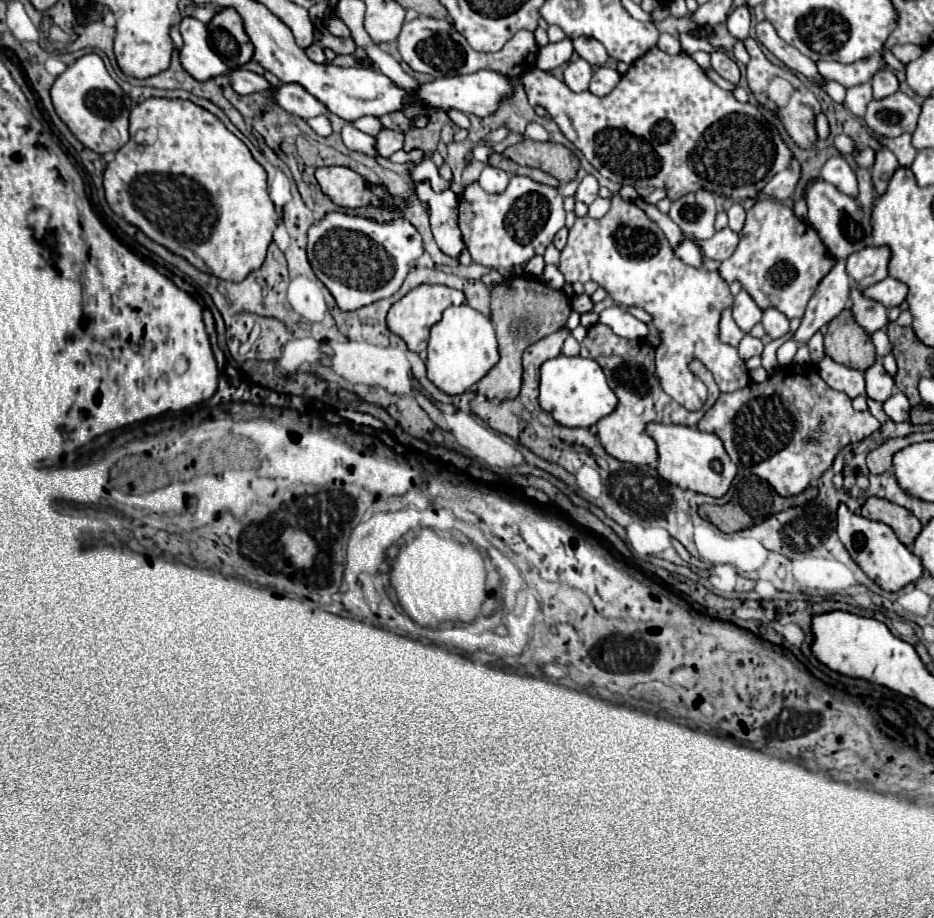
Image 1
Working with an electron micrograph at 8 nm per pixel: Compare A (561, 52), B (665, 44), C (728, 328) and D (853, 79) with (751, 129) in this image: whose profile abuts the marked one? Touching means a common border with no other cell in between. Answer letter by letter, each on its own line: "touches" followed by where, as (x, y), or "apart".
A: touches (541, 69)
B: touches (666, 52)
C: apart
D: apart

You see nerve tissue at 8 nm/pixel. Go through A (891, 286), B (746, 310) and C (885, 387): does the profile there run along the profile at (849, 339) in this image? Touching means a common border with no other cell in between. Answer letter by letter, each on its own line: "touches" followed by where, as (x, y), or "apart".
A: apart
B: apart
C: touches (869, 365)

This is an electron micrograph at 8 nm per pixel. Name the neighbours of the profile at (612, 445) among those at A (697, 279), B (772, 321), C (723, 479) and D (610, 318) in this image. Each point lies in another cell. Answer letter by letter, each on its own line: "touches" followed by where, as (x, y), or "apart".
A: touches (696, 377)
B: apart
C: touches (655, 441)
D: touches (618, 334)

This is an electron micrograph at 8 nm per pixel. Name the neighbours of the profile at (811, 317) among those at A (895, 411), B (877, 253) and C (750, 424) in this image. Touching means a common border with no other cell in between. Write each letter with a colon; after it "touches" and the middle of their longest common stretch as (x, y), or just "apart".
A: apart
B: touches (847, 273)
C: touches (787, 365)

